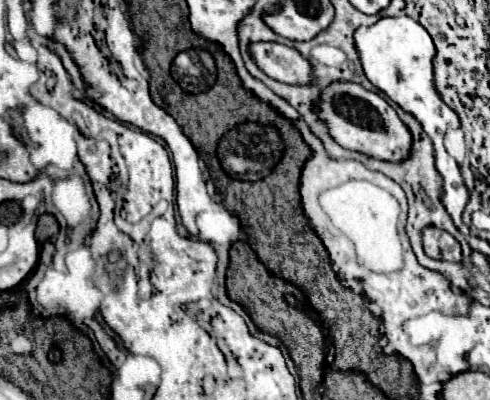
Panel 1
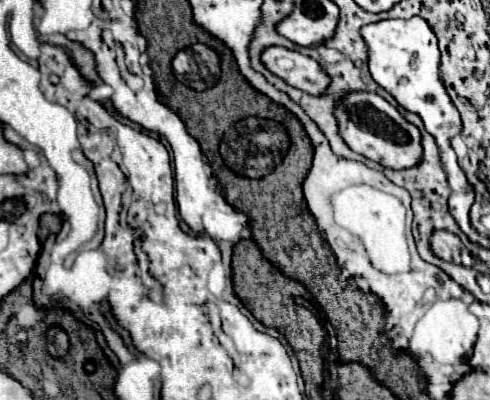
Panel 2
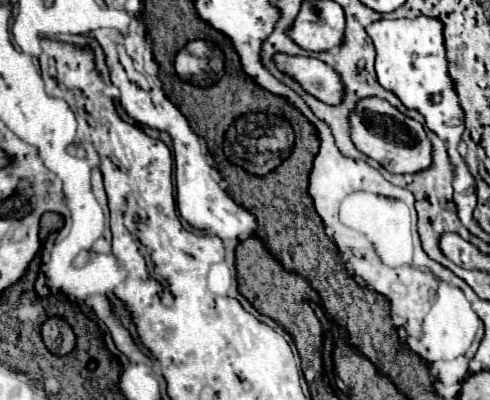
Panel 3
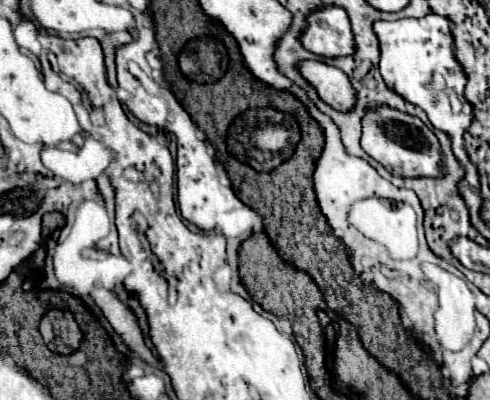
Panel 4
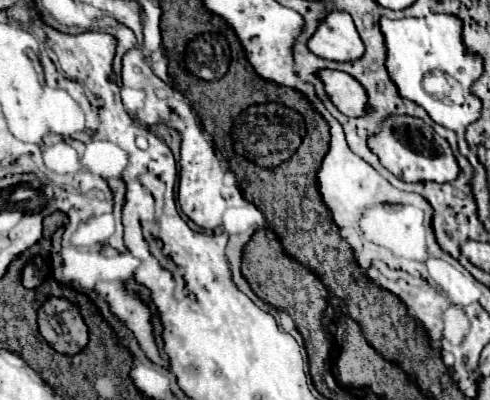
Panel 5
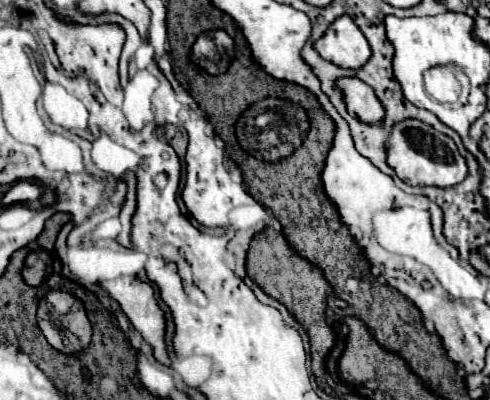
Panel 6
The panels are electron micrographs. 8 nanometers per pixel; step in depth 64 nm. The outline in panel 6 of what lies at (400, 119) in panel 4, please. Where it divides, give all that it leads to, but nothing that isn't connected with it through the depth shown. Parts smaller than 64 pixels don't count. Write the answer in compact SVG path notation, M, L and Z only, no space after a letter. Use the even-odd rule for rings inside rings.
M420 120L396 122L388 138L388 166L394 168L396 176L412 186L440 186L450 188L462 182L468 174L466 160L458 154L456 144L446 136L436 132L432 126Z

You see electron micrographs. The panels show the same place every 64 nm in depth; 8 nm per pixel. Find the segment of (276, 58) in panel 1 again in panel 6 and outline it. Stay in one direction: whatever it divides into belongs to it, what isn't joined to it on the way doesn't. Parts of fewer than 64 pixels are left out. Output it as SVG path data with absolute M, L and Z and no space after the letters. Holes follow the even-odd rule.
M344 76L344 78L336 80L336 88L340 88L340 92L344 92L344 104L346 104L346 110L350 116L356 114L362 122L368 122L368 124L382 122L384 108L378 102L372 88L368 88L368 84L364 84L362 80Z

